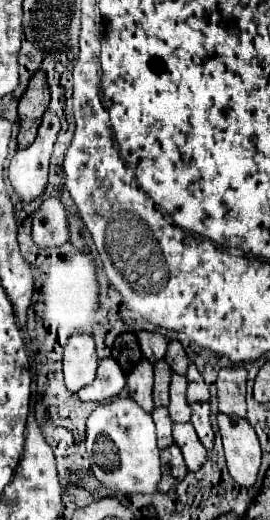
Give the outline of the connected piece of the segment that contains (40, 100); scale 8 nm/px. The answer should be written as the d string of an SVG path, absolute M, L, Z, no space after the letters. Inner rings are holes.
M38 71L26 89L26 93L20 99L18 107L18 121L20 121L20 133L18 133L18 147L28 147L34 141L34 135L42 123L42 115L48 109L50 103L50 89L46 75Z

